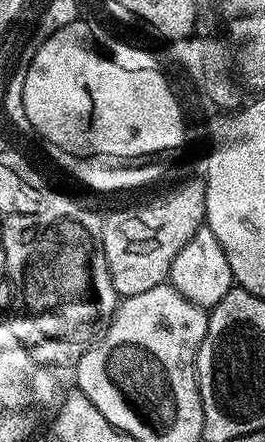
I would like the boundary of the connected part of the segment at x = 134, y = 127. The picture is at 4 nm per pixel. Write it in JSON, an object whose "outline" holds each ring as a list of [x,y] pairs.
{"outline":[[[77,20],[56,31],[39,48],[31,62],[32,68],[29,69],[30,74],[25,99],[27,109],[35,123],[39,125],[39,129],[42,129],[42,133],[49,135],[49,138],[54,138],[54,142],[62,142],[62,146],[70,146],[70,150],[102,150],[102,154],[142,154],[142,150],[162,150],[162,146],[174,146],[174,142],[178,142],[178,138],[182,138],[182,123],[179,122],[179,114],[176,113],[176,108],[174,107],[174,98],[168,93],[166,82],[159,78],[156,72],[118,70],[118,65],[112,64],[110,58],[96,49],[95,43],[91,39],[91,27],[86,27],[83,22],[82,20]]]}

